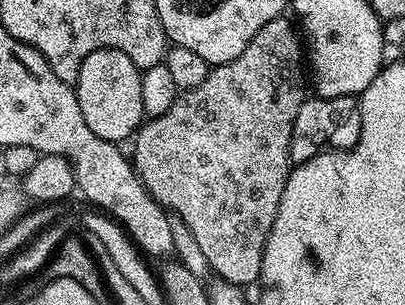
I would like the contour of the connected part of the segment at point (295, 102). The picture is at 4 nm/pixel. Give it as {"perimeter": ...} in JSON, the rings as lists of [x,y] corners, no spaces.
{"perimeter":[[[282,16],[263,24],[263,28],[259,28],[259,32],[251,40],[251,44],[247,44],[247,48],[243,48],[243,52],[239,52],[239,56],[235,56],[235,60],[224,62],[221,66],[213,66],[201,84],[190,90],[180,91],[165,114],[142,121],[131,142],[133,144],[133,154],[131,153],[133,168],[141,177],[141,182],[147,188],[149,195],[153,197],[153,201],[159,203],[162,210],[172,215],[178,223],[181,221],[189,229],[189,234],[193,237],[198,252],[205,257],[206,264],[217,273],[214,275],[220,281],[230,282],[242,288],[248,287],[248,282],[256,283],[260,279],[267,236],[271,232],[271,224],[275,222],[275,212],[279,210],[279,200],[283,200],[283,188],[289,179],[291,128],[295,124],[295,116],[299,113],[299,108],[305,103],[307,97],[307,82],[305,78],[301,79],[303,42],[299,37],[298,27],[293,22],[292,26],[287,19],[288,17]]]}

